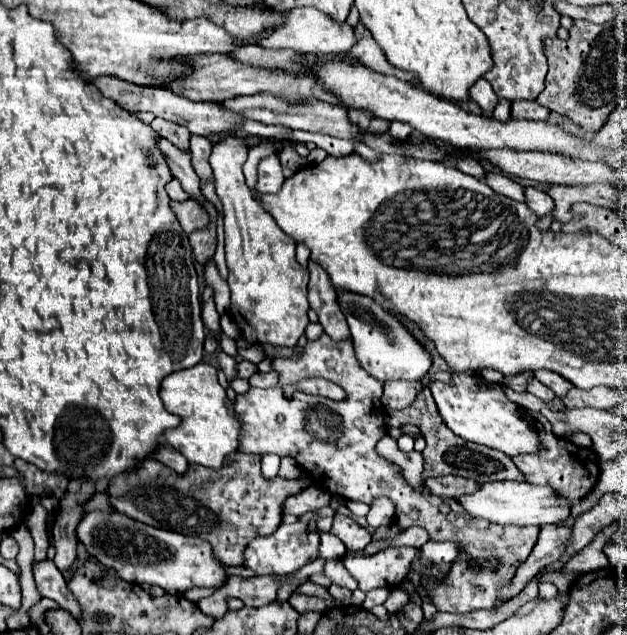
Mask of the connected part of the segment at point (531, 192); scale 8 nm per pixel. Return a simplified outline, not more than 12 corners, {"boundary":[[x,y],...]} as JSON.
{"boundary":[[527,187],[527,207],[537,217],[553,209],[547,193]]}

